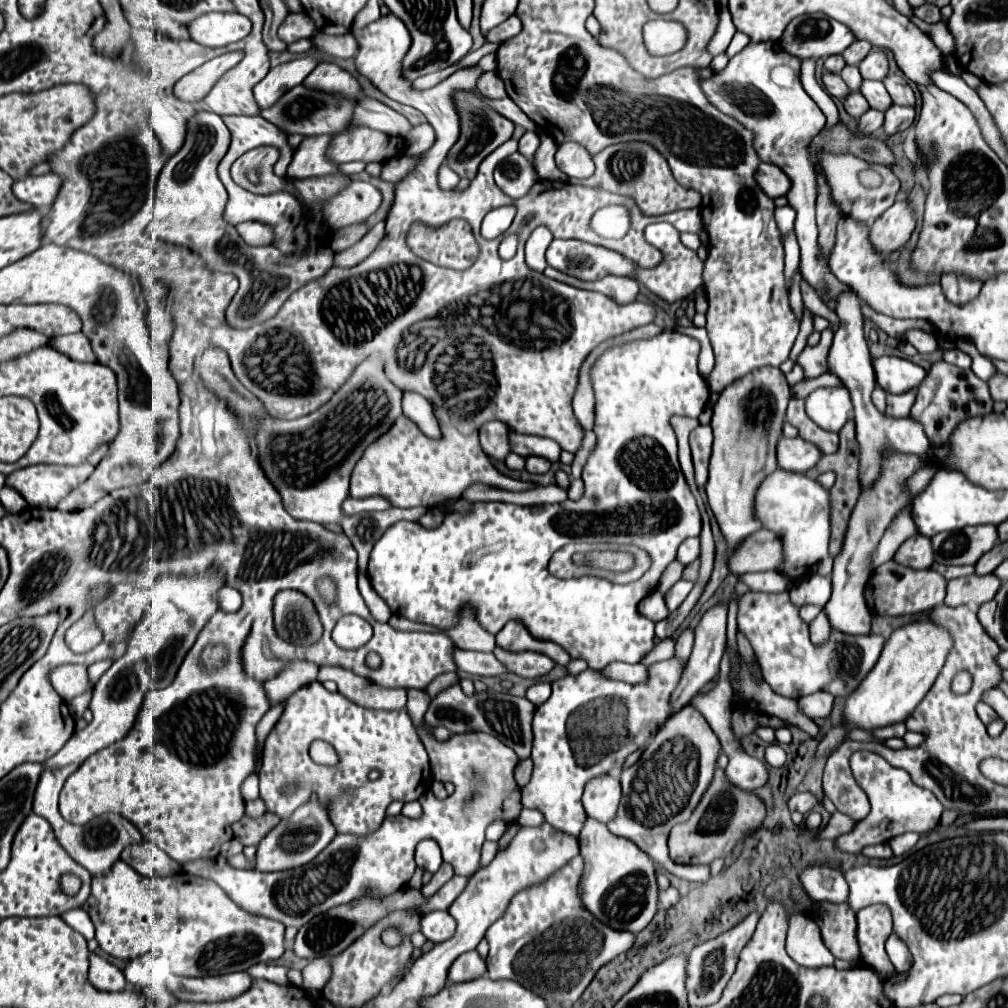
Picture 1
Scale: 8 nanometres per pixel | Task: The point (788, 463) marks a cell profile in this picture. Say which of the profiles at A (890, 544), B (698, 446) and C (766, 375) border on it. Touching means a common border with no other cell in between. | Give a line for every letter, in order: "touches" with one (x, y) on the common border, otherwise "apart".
A: apart
B: apart
C: touches (775, 451)

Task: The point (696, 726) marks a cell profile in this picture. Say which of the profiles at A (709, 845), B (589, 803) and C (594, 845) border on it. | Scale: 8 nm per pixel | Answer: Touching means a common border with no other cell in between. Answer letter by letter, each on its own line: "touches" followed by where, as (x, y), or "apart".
A: touches (685, 821)
B: touches (620, 799)
C: touches (633, 842)

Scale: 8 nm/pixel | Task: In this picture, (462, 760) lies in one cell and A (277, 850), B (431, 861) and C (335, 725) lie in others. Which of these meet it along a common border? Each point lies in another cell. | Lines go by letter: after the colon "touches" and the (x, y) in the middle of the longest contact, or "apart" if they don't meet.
A: touches (298, 866)
B: touches (437, 846)
C: touches (426, 753)

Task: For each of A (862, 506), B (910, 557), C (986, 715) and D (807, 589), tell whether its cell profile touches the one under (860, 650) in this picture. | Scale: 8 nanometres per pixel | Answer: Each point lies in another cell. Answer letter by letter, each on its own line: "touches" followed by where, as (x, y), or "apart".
A: touches (850, 633)
B: apart
C: apart
D: touches (791, 601)

